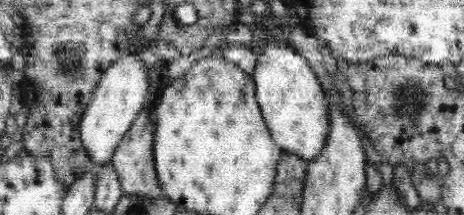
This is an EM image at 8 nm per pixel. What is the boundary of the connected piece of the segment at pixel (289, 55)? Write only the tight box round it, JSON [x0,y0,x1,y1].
[252,46,332,161]

